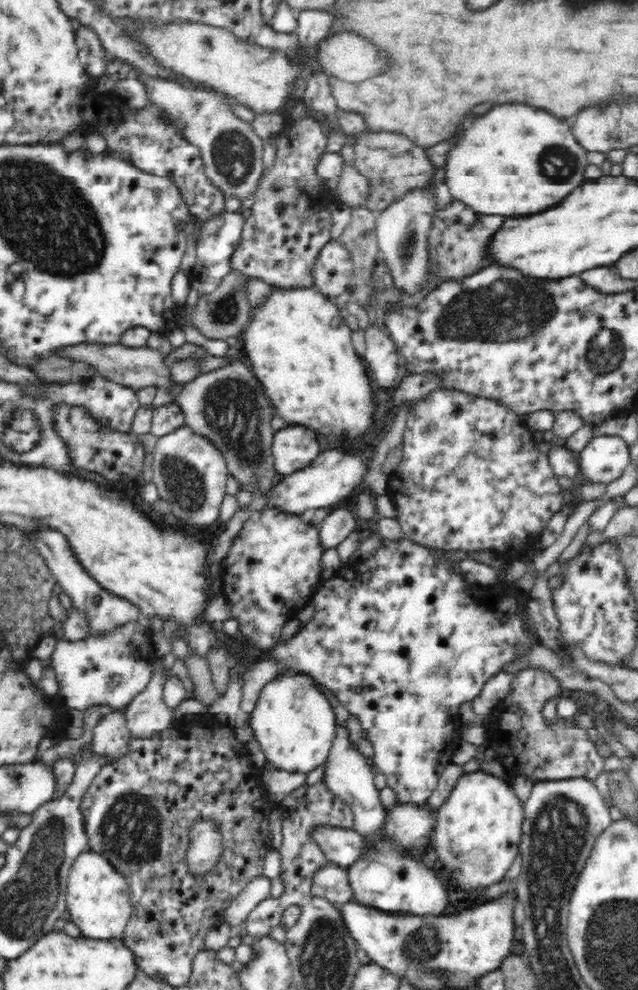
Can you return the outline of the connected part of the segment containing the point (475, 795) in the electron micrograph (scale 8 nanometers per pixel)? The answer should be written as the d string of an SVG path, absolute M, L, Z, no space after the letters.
M484 770L462 774L457 778L450 796L440 806L436 814L432 832L431 847L436 850L442 868L448 872L452 882L464 892L474 892L500 883L508 866L518 856L521 835L523 802L518 799L510 782L500 779Z

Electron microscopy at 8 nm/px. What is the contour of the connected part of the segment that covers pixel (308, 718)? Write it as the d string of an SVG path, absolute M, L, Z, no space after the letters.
M306 673L280 674L260 691L250 724L267 762L276 770L309 773L329 759L337 738L336 712L322 686Z

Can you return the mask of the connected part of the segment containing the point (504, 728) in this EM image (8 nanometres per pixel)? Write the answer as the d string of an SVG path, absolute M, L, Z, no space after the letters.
M544 670L520 672L512 682L510 697L484 725L487 730L484 743L496 751L493 759L502 763L513 775L526 776L532 784L570 777L586 777L594 781L605 771L605 758L598 753L596 744L590 741L586 729L578 728L578 720L562 717L546 720L546 716L542 715L544 704L559 696L560 688L559 682Z

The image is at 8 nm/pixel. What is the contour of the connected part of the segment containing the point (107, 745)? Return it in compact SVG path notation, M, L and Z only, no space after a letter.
M113 709L102 716L93 727L92 752L100 755L112 755L120 758L127 753L131 740L126 715L120 709Z

